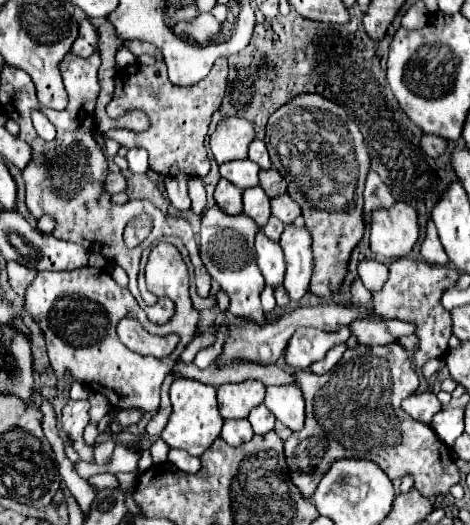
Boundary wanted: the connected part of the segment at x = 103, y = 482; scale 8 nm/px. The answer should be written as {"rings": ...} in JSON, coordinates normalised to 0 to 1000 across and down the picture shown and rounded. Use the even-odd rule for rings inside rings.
{"rings":[[[204,903],[204,907],[191,907],[187,918],[194,926],[217,933],[221,930],[247,930],[251,926],[251,914],[243,903]]]}

